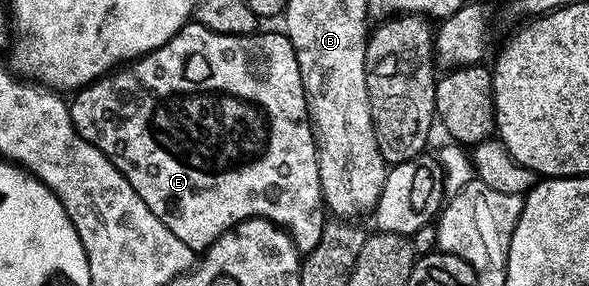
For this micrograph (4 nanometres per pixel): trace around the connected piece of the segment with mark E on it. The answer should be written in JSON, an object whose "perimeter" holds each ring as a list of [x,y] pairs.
{"perimeter":[[[195,21],[189,22],[170,42],[154,49],[148,55],[113,70],[87,87],[81,87],[71,96],[70,110],[77,133],[90,145],[94,145],[117,169],[130,181],[130,185],[146,201],[150,213],[178,237],[193,252],[207,249],[224,231],[241,223],[243,219],[268,219],[284,228],[291,235],[296,250],[307,253],[318,245],[322,229],[326,222],[324,195],[318,181],[318,161],[316,160],[316,142],[312,136],[312,122],[308,120],[308,106],[302,89],[302,73],[298,69],[298,57],[292,48],[292,42],[283,33],[277,35],[223,35],[211,31],[209,27]]]}

